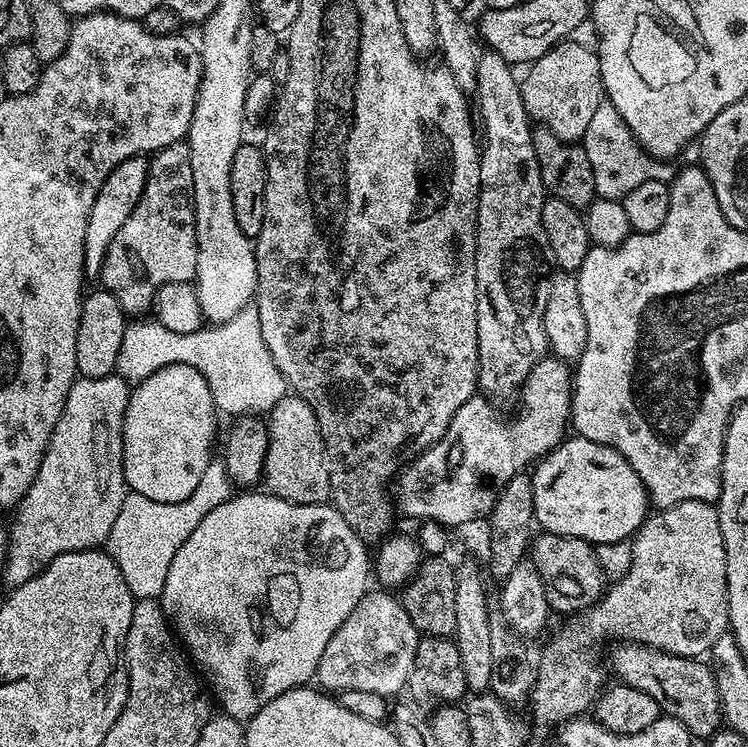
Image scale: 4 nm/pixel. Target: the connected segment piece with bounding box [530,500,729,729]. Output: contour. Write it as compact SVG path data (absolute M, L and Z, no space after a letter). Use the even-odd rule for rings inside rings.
M683 500L669 508L662 508L653 511L651 515L641 524L636 535L631 537L632 561L630 570L626 578L615 581L601 596L597 604L592 604L585 608L583 612L577 612L571 617L572 620L565 628L560 628L556 632L556 637L544 648L544 653L538 656L536 664L536 681L532 684L532 695L530 705L532 704L532 720L540 728L555 729L567 720L574 720L585 715L584 712L593 707L594 701L601 695L604 684L604 672L600 669L600 647L607 640L611 642L627 642L629 644L645 644L651 648L657 648L670 654L679 656L703 657L718 642L718 638L729 631L728 626L728 583L726 582L726 546L722 542L722 526L720 525L720 514L716 504L707 504L704 500Z

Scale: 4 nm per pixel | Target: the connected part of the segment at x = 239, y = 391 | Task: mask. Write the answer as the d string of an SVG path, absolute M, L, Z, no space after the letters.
M253 302L242 307L220 325L201 326L196 332L177 333L157 320L134 320L127 323L124 334L130 334L130 364L134 374L119 375L130 386L140 384L168 365L190 365L207 380L217 413L231 418L266 414L287 395L288 387L262 339L258 308Z

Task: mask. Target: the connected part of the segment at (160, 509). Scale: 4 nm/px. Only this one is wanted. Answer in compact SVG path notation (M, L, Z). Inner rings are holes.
M220 458L212 459L206 466L206 474L202 474L198 490L177 504L154 502L150 498L142 498L142 494L129 491L106 541L106 551L122 570L122 578L126 578L128 589L144 598L159 597L166 586L170 562L174 562L174 554L178 554L178 546L182 546L182 542L194 534L198 522L202 522L202 518L206 518L214 506L222 506L222 502L232 499L233 495L232 479Z

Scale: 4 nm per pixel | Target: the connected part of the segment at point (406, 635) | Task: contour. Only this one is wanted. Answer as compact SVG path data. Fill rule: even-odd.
M369 590L350 610L350 618L334 630L334 638L326 642L318 670L314 677L321 689L332 694L346 690L370 690L370 694L382 694L392 698L395 692L404 692L414 666L414 654L418 650L421 633L416 631L410 614L403 603L391 596L388 590Z

